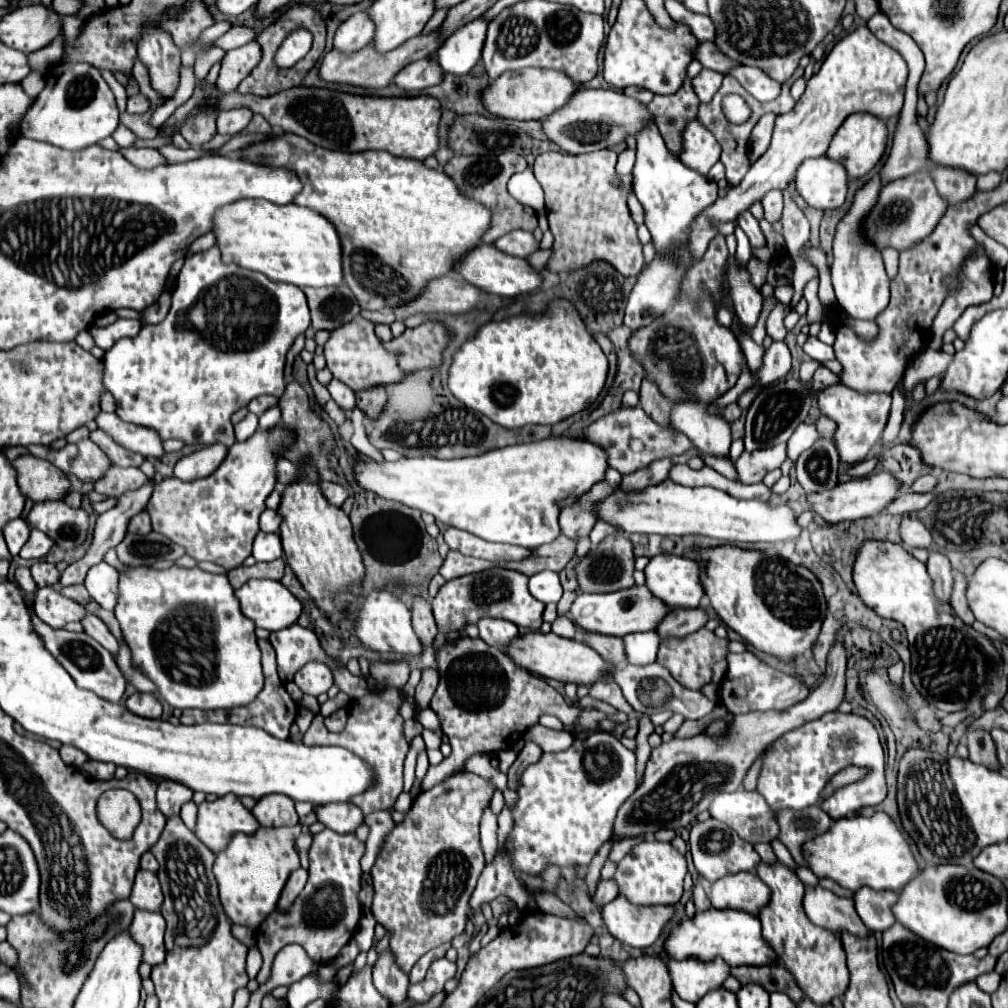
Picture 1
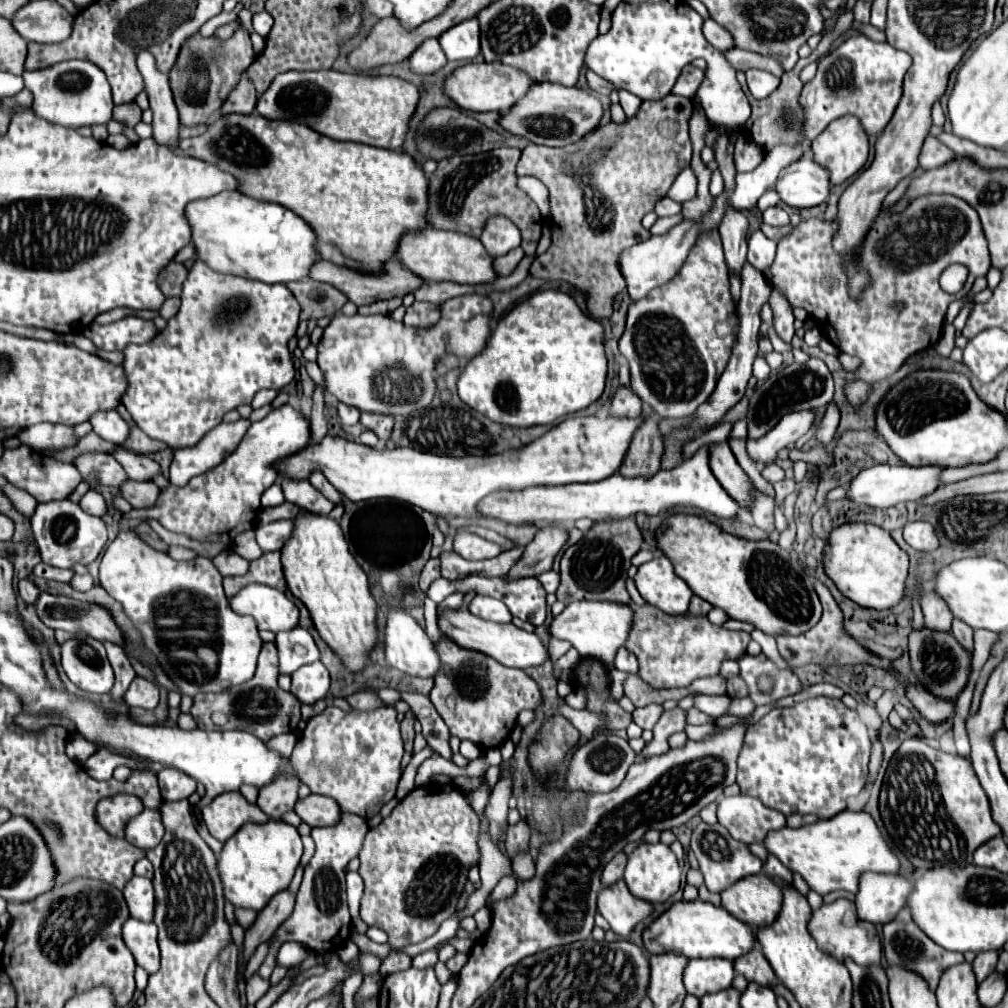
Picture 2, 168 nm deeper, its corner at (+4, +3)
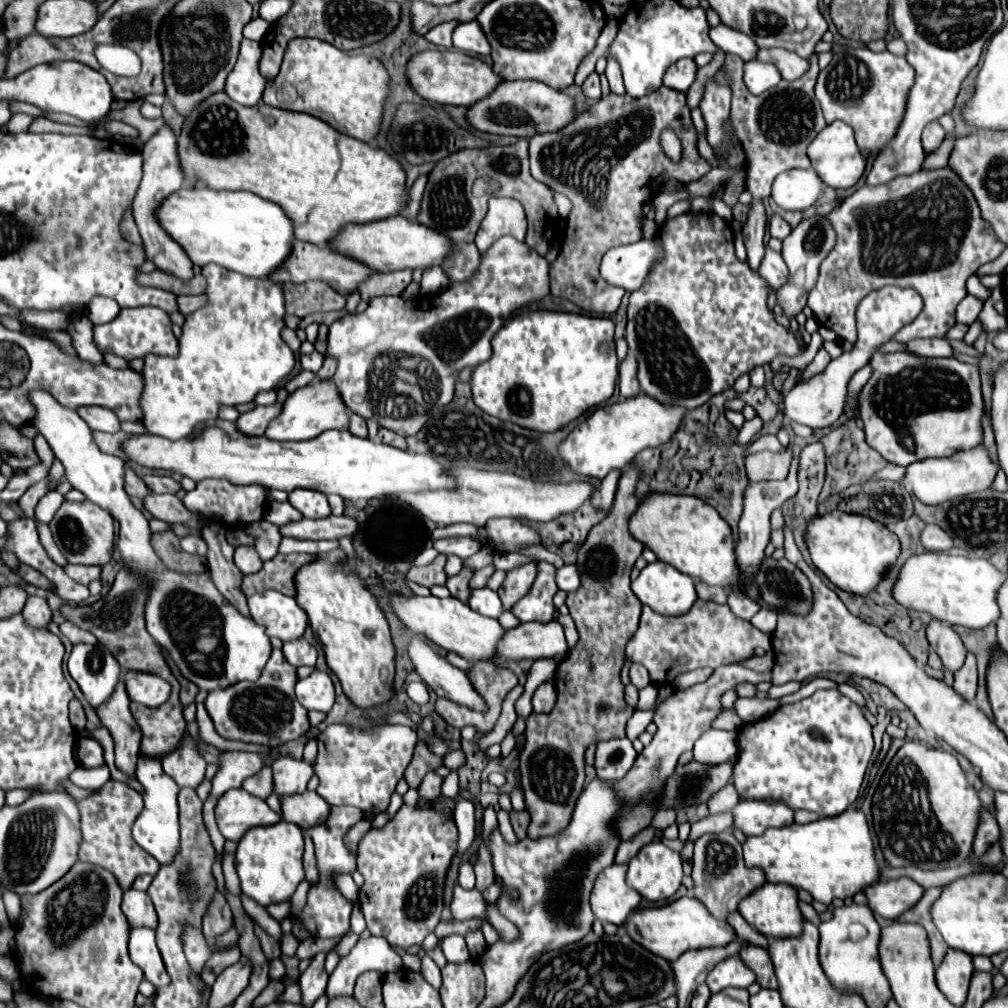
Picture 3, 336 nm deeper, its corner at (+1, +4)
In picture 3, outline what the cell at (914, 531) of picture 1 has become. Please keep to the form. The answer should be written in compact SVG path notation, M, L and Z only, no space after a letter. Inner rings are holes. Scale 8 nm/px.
M926 525L922 531L922 543L928 551L948 551L954 547L952 537L938 525Z

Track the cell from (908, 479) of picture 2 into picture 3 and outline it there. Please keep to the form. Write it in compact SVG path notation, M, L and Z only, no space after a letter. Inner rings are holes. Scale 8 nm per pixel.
M976 445L976 449L966 449L960 453L954 453L950 457L942 459L924 459L918 463L912 463L906 471L906 477L900 481L910 493L914 493L922 503L928 505L938 505L962 495L970 495L976 491L984 491L992 485L996 473L998 473L998 463L988 455L988 449L982 445Z

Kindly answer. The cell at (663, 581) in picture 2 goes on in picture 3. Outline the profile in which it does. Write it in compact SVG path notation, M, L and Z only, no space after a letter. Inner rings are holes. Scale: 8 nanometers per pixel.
M662 561L648 563L632 581L632 591L644 605L666 617L684 615L696 601L692 577Z

